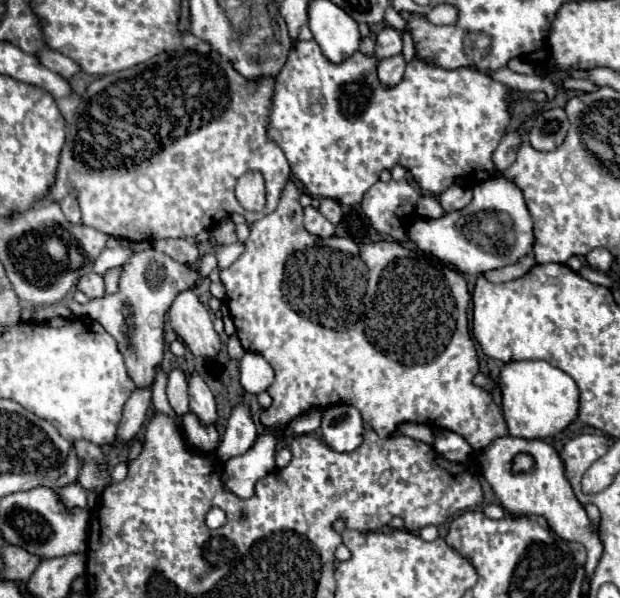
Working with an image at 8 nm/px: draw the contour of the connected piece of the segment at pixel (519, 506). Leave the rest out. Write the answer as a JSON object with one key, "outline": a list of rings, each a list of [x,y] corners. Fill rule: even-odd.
{"outline":[[[498,438],[492,442],[492,446],[484,448],[478,454],[478,461],[482,466],[484,478],[490,482],[494,488],[494,494],[500,502],[500,506],[510,514],[510,516],[542,516],[548,520],[548,526],[556,536],[560,536],[566,542],[580,542],[588,550],[588,560],[586,560],[586,574],[592,578],[592,570],[596,568],[596,562],[600,560],[602,546],[598,534],[590,528],[590,520],[586,516],[584,506],[576,500],[572,486],[564,478],[564,464],[560,462],[558,452],[542,442],[542,440],[524,440],[524,438]],[[518,454],[530,454],[534,460],[532,470],[528,472],[512,472],[512,462]]]}

